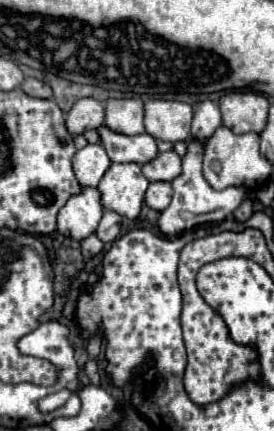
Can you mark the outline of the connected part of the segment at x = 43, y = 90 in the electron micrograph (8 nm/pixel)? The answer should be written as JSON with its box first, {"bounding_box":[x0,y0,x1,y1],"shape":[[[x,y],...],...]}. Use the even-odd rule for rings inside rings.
{"bounding_box":[21,77,53,99],"shape":[[[33,77],[25,79],[23,85],[21,85],[21,89],[23,89],[27,95],[31,95],[31,97],[39,97],[39,99],[51,99],[51,97],[53,97],[51,87],[49,87],[47,83],[39,81],[39,79],[33,79]]]}

